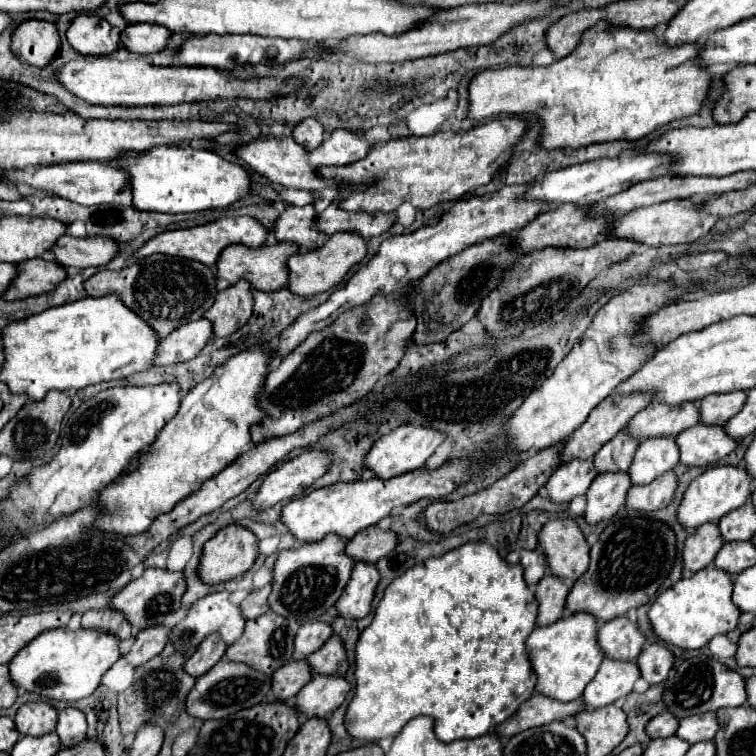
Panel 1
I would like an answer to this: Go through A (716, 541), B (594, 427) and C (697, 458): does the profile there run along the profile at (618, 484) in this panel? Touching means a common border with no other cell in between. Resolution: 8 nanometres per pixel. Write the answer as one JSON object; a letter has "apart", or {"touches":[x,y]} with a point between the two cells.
{"A":"apart","B":"apart","C":"apart"}

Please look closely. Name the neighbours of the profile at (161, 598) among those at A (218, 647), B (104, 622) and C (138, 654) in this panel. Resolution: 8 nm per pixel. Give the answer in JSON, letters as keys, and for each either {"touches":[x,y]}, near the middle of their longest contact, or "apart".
{"A":"apart","B":{"touches":[122,613]},"C":{"touches":[149,627]}}

